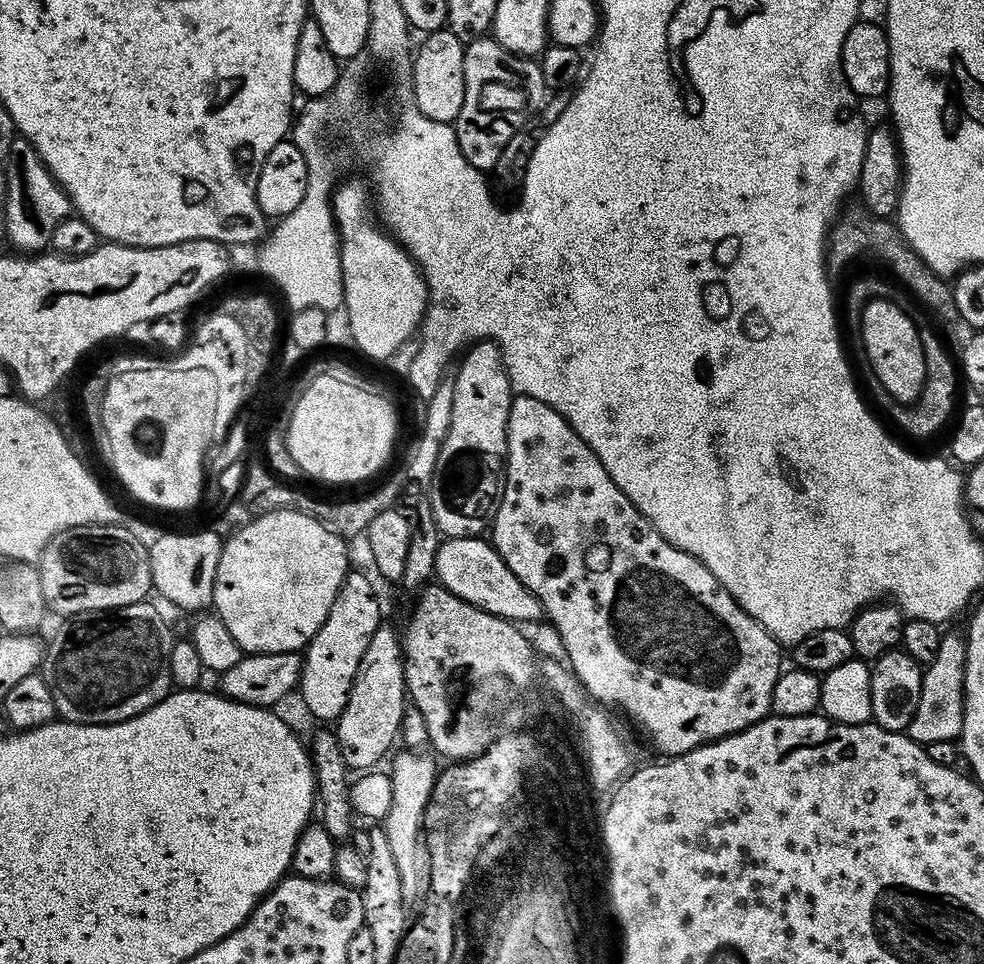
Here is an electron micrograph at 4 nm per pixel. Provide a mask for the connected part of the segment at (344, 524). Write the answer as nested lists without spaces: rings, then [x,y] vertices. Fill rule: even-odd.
[[[399,475],[392,476],[381,488],[373,490],[369,496],[360,496],[357,500],[340,500],[337,504],[331,504],[328,500],[319,500],[308,492],[299,492],[288,484],[275,482],[250,503],[250,508],[256,516],[265,516],[278,510],[294,510],[298,514],[306,514],[306,518],[314,518],[314,522],[322,522],[326,530],[330,530],[336,536],[349,538],[359,532],[366,532],[370,522],[378,514],[387,508],[393,507],[400,499],[400,492],[403,490],[403,479]]]

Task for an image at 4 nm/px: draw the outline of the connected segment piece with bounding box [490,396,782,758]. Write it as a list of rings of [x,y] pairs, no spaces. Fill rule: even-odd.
[[[516,396],[510,406],[508,415],[508,454],[506,467],[502,473],[504,487],[500,494],[500,504],[496,507],[496,514],[490,525],[490,543],[496,553],[504,559],[506,566],[515,576],[520,579],[535,596],[540,599],[540,607],[545,617],[552,619],[560,640],[564,643],[564,652],[568,655],[567,663],[581,688],[593,701],[613,709],[621,708],[632,720],[640,723],[640,728],[652,739],[652,744],[664,758],[681,756],[698,746],[708,744],[712,740],[721,740],[735,732],[741,732],[763,720],[772,711],[772,695],[774,694],[774,682],[778,682],[782,671],[780,664],[781,644],[768,633],[757,620],[750,618],[742,606],[731,596],[727,590],[706,570],[706,566],[694,554],[686,554],[686,550],[678,550],[614,486],[614,478],[606,474],[606,466],[598,462],[598,454],[578,438],[578,434],[546,402],[538,402],[538,398],[529,396]]]

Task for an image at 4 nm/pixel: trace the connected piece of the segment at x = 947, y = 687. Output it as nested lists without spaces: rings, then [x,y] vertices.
[[[950,630],[944,632],[942,638],[942,647],[938,650],[938,654],[934,657],[934,662],[930,662],[923,669],[924,677],[922,678],[922,694],[918,694],[918,710],[914,710],[914,718],[910,722],[910,726],[907,730],[907,735],[911,736],[913,740],[918,744],[925,746],[933,746],[932,744],[944,744],[947,740],[955,741],[959,737],[960,733],[964,730],[964,671],[966,670],[966,654],[968,653],[968,646],[963,635],[960,636],[956,632],[950,632]]]

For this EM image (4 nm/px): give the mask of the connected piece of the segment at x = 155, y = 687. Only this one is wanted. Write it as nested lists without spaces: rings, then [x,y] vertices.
[[[149,602],[131,604],[121,608],[109,608],[106,612],[99,614],[84,614],[75,621],[76,624],[67,632],[66,629],[60,628],[56,632],[56,637],[52,641],[47,641],[44,649],[44,659],[42,661],[42,675],[46,686],[50,686],[50,694],[54,697],[54,706],[57,713],[65,720],[71,720],[74,724],[117,724],[123,720],[134,718],[146,710],[150,710],[159,700],[163,700],[173,687],[170,678],[170,650],[174,639],[173,633],[168,633],[168,624],[164,621],[164,616]]]

